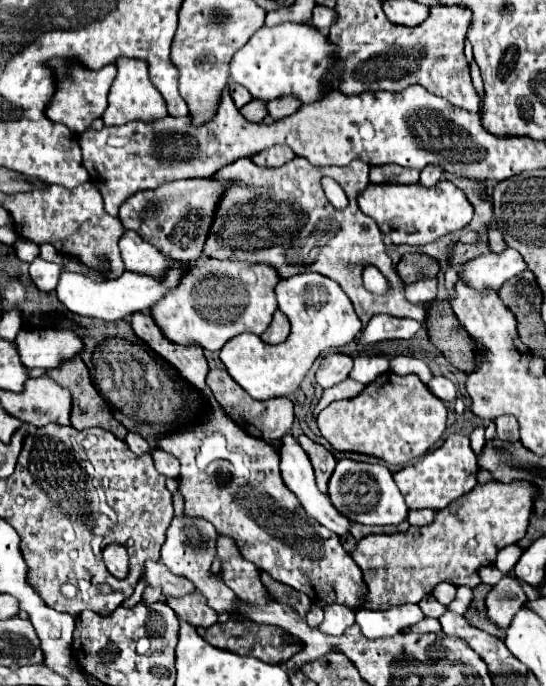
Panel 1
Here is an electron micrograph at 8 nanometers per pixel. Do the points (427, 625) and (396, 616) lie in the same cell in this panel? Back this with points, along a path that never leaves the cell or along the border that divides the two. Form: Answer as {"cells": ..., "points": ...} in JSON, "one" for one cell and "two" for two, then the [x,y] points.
{"cells":"two","points":[[409,630],[409,628],[412,627],[412,625],[419,623],[420,621],[422,621],[422,619],[425,619],[425,617]]}

